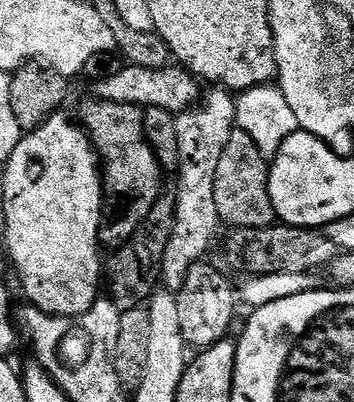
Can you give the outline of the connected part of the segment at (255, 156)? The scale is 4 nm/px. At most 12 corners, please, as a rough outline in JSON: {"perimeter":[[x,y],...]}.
{"perimeter":[[234,130],[215,170],[215,210],[230,229],[277,220],[270,161]]}

